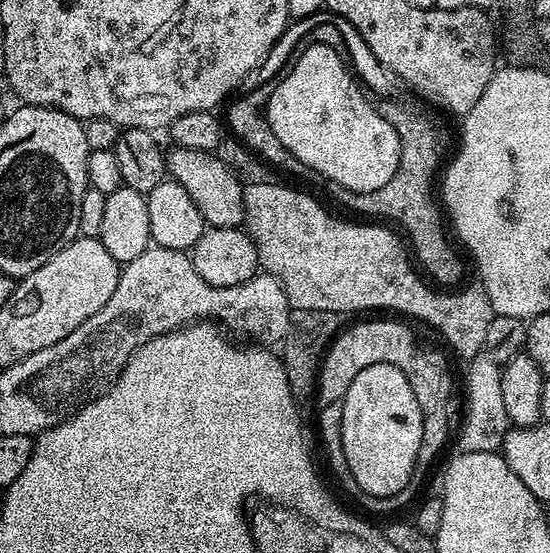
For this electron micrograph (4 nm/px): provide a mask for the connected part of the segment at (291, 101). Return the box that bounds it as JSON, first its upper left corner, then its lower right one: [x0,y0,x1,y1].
[264,45,401,193]

